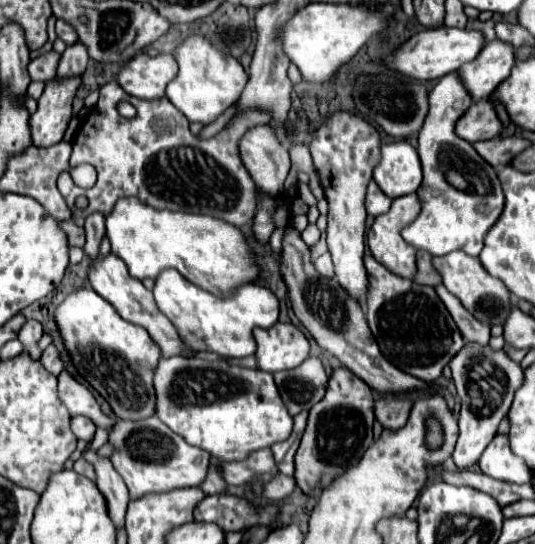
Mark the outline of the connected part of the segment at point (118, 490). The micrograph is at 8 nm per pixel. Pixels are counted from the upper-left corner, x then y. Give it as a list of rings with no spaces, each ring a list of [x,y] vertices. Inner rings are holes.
[[[86,449],[84,459],[90,461],[96,469],[96,483],[98,483],[98,489],[102,491],[102,495],[108,501],[108,513],[110,513],[114,525],[116,527],[124,525],[124,515],[126,515],[128,501],[130,501],[128,487],[126,487],[124,479],[114,469],[110,457],[100,457],[98,451]]]

